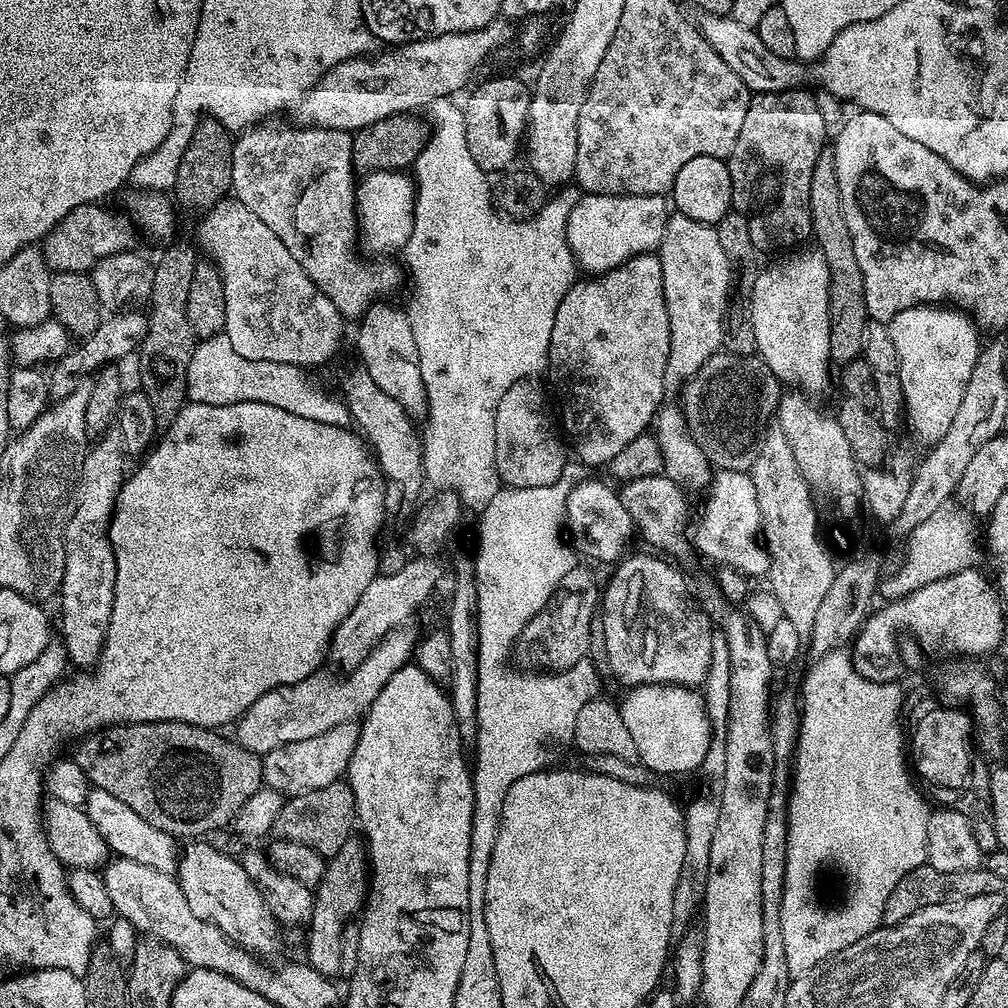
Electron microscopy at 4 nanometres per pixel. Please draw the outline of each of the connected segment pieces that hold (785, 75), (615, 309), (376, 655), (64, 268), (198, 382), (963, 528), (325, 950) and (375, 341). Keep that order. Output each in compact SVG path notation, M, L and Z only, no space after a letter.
M704 14L699 18L698 27L706 42L710 42L710 46L718 52L718 58L722 58L722 62L726 62L726 66L730 66L742 82L746 82L749 92L787 92L803 85L800 83L804 80L805 65L795 59L787 60L778 54L770 54L770 50L762 46L762 38L758 38L754 28L742 26L742 22L734 22L727 15Z
M656 254L635 256L626 262L622 262L616 268L608 272L589 275L588 280L577 279L568 287L568 293L558 302L558 314L554 314L554 330L550 330L550 350L548 351L547 375L556 379L556 392L560 395L560 416L564 419L563 431L568 431L567 439L570 448L576 451L575 459L581 465L604 464L611 465L614 454L619 454L634 438L645 435L653 427L656 413L660 411L664 400L664 388L666 389L666 366L670 358L670 318L666 314L666 302L662 290L662 266L660 257Z
M405 626L386 634L386 638L382 638L380 645L358 667L341 675L344 677L333 684L330 677L313 674L302 682L283 684L262 694L258 702L254 702L254 706L236 721L235 743L262 758L270 750L278 750L278 746L290 746L290 742L302 742L302 738L326 734L326 730L334 730L334 726L359 721L374 698L382 694L382 686L386 686L393 674L413 659L418 636L410 629Z
M103 203L83 204L66 218L55 224L42 241L44 261L53 272L86 272L91 273L95 264L107 255L118 255L120 252L131 252L137 247L138 229L131 216L104 208Z
M217 334L201 339L194 350L194 358L190 358L190 366L186 374L188 383L187 399L193 404L213 404L214 406L226 406L234 402L264 402L270 406L278 406L278 410L288 410L290 414L298 414L302 418L317 420L330 426L348 428L350 417L345 401L339 395L331 396L323 392L318 385L312 384L307 371L293 364L279 364L278 362L260 362L247 360L230 346L230 338L223 334Z
M949 502L938 507L907 535L908 542L904 544L906 560L900 573L894 578L886 579L878 587L879 595L886 600L898 600L909 596L914 591L936 582L950 574L960 573L964 569L975 567L982 558L982 550L976 544L976 528L970 520L971 515L961 506Z
M351 836L327 861L322 882L314 889L312 919L307 929L309 932L306 960L314 970L322 973L323 976L329 978L340 976L344 929L349 927L351 920L348 919L352 915L355 917L365 907L370 887L369 870L365 845L357 837Z
M374 302L359 317L356 328L356 348L360 351L359 363L374 378L375 385L390 394L409 416L420 418L427 413L426 390L418 362L418 346L414 346L414 330L410 330L407 311L395 308L388 302Z

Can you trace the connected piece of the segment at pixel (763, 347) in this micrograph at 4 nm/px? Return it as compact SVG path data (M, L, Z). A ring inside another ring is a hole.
M818 250L811 251L793 251L788 254L793 256L776 260L769 268L761 267L751 277L750 340L756 343L755 351L764 365L780 381L809 394L817 394L827 386L828 368L832 364L830 270L826 270L826 258L822 258Z

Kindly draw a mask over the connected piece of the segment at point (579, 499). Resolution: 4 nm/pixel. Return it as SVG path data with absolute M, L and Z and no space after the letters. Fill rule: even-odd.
M581 479L570 490L570 498L566 498L564 515L566 532L575 551L581 557L589 556L592 560L601 560L602 563L611 565L629 551L627 548L634 537L634 525L630 514L626 514L626 506L622 506L619 491L615 487L612 489L611 483L608 484L603 484L600 480Z

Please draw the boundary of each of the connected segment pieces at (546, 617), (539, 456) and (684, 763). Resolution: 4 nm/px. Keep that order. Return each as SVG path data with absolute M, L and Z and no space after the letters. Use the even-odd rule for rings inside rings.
M577 566L558 582L556 593L548 600L548 605L540 611L522 630L522 634L516 639L514 649L515 659L519 667L524 670L543 670L546 672L565 672L567 668L572 668L574 662L585 659L589 655L588 647L592 644L592 632L594 636L594 625L598 620L598 609L602 603L602 588L596 585L596 576L588 568Z
M536 378L514 382L514 386L502 394L502 402L498 402L498 414L494 418L496 469L501 481L513 488L552 484L564 472L566 444L558 428L556 433L552 425L548 400L544 397L544 388L540 382Z
M639 684L625 693L618 707L630 738L634 738L634 746L638 746L636 760L655 775L656 772L660 776L695 773L701 767L711 738L703 695L681 684Z

